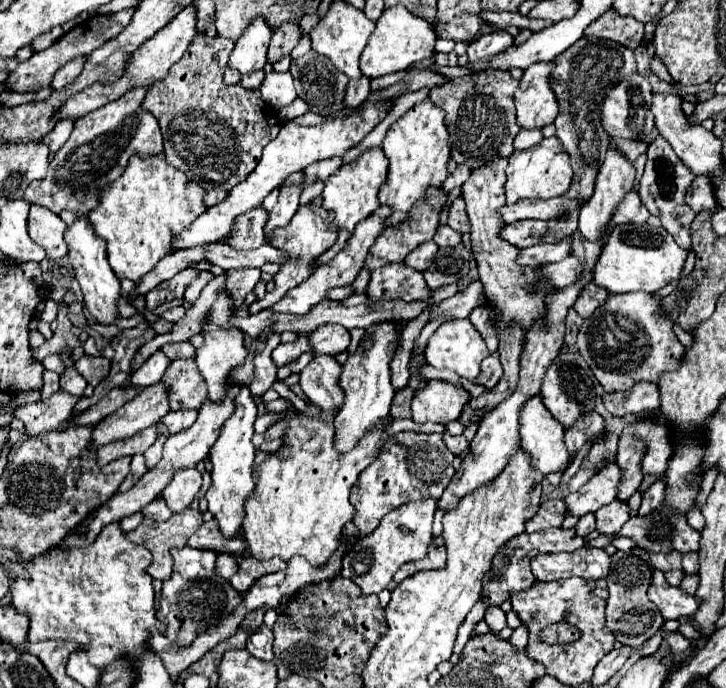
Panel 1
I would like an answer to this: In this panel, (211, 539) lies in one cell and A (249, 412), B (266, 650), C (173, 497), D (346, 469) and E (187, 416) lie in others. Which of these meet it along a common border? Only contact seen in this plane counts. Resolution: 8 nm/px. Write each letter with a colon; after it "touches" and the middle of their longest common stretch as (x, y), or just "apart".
A: touches (222, 533)
B: apart
C: apart
D: touches (246, 543)
E: apart

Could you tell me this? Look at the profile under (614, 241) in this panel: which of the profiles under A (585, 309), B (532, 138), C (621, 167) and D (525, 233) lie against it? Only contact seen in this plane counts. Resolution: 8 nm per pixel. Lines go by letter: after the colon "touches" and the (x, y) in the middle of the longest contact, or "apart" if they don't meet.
A: touches (601, 286)
B: apart
C: touches (607, 233)
D: apart

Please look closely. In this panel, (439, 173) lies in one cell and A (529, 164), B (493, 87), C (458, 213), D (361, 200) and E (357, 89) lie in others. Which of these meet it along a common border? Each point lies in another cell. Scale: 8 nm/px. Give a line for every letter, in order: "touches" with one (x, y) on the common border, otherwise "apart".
A: apart
B: touches (444, 123)
C: apart
D: touches (386, 176)
E: apart

